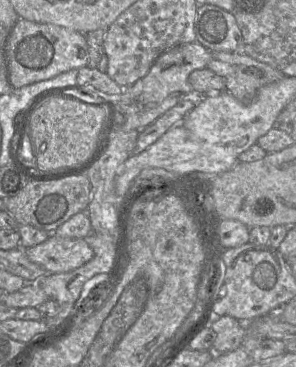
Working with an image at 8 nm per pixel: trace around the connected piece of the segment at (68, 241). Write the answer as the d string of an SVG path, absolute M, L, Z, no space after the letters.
M53 233L44 242L25 249L25 254L47 273L72 271L94 257L85 238L60 237Z

